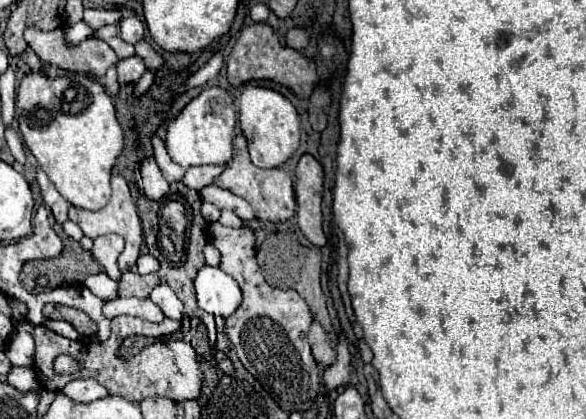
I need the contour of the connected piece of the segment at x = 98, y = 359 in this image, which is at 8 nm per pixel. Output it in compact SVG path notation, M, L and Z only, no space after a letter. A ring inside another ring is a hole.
M121 315L121 317L115 317L111 321L111 337L107 341L85 345L83 341L65 339L61 335L53 333L51 329L39 325L39 327L35 327L35 345L37 345L35 373L39 375L41 385L45 389L51 389L51 391L63 389L63 385L67 381L79 377L93 377L109 391L109 395L119 395L119 397L125 397L133 403L139 403L145 397L153 397L153 395L163 395L163 397L169 397L173 401L197 399L199 393L201 393L201 371L199 371L199 365L197 365L197 353L189 343L167 339L167 341L155 341L153 345L145 347L133 359L122 360L115 355L125 337L145 335L145 337L159 339L159 337L167 337L171 333L177 333L179 327L181 327L181 323L175 321L175 319L169 319L169 317L163 319L161 323L151 323L151 321L143 321L139 317ZM59 355L71 355L81 365L81 371L68 375L55 373L53 363L55 363L55 357L59 357Z

